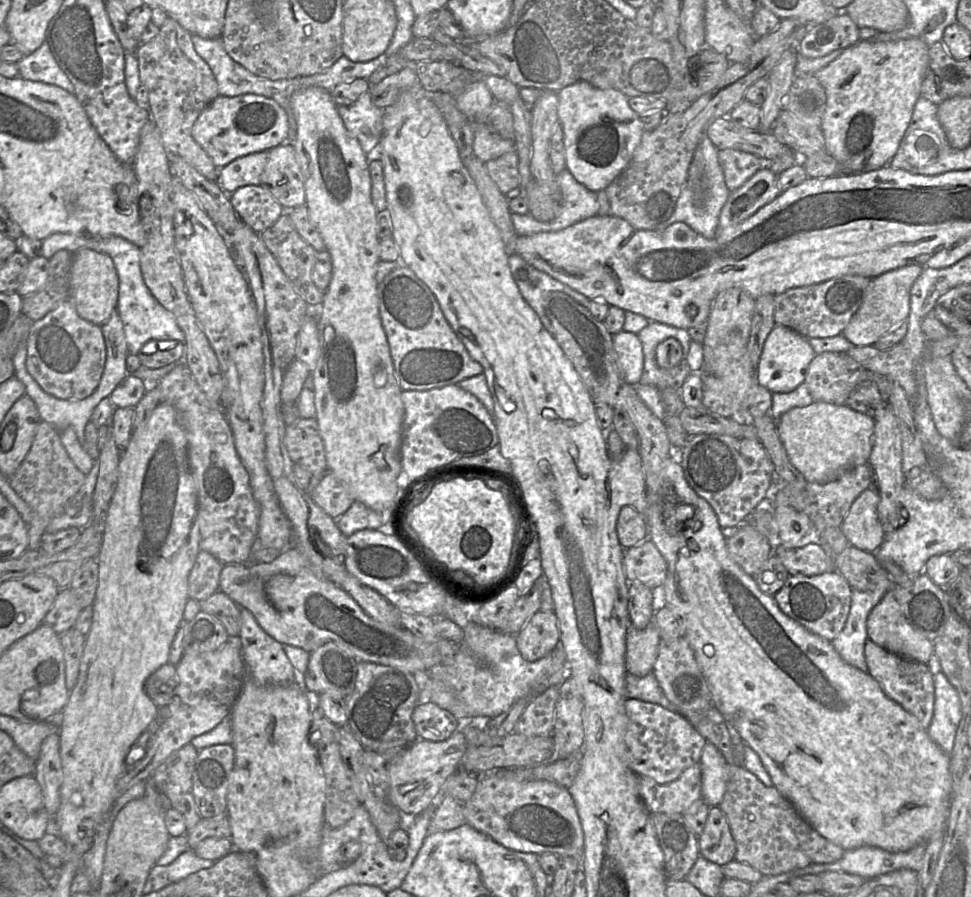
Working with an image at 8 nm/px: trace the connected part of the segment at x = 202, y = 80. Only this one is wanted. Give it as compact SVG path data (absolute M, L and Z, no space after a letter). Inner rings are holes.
M167 16L159 33L150 42L140 44L135 55L138 60L140 83L145 85L149 92L148 110L150 117L160 132L164 148L170 157L181 157L207 179L216 181L219 168L214 165L205 150L192 137L192 127L203 109L219 96L218 84L208 64L195 51L192 34L186 31L176 20Z

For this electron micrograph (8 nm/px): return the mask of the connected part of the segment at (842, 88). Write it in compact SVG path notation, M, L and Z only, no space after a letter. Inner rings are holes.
M919 38L875 42L859 40L813 75L824 87L827 101L822 119L825 150L849 173L878 170L889 165L909 127L929 63L929 47Z

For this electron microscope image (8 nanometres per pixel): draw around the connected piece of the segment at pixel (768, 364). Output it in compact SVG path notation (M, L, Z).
M775 325L764 344L756 370L757 381L772 393L789 393L805 381L809 365L816 355L807 338L790 328Z

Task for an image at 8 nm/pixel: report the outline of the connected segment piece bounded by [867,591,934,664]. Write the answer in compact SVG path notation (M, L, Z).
M891 591L871 610L867 634L878 646L906 659L927 664L933 654L933 643L908 623Z

